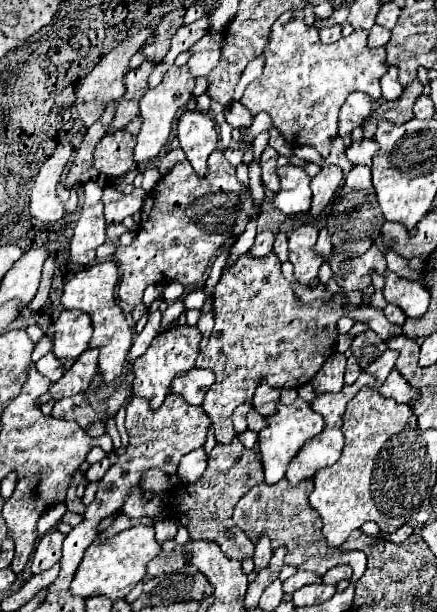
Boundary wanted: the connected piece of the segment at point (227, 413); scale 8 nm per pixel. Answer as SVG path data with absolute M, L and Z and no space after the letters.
M250 252L228 266L212 294L214 330L208 346L196 358L198 368L216 372L216 382L206 392L204 412L214 422L214 434L220 444L230 444L236 436L232 412L240 404L250 404L260 380L272 388L300 388L308 384L326 358L334 352L336 322L342 316L340 296L332 302L300 304L292 294L290 282L280 272L280 260L274 252L266 258L254 258Z

